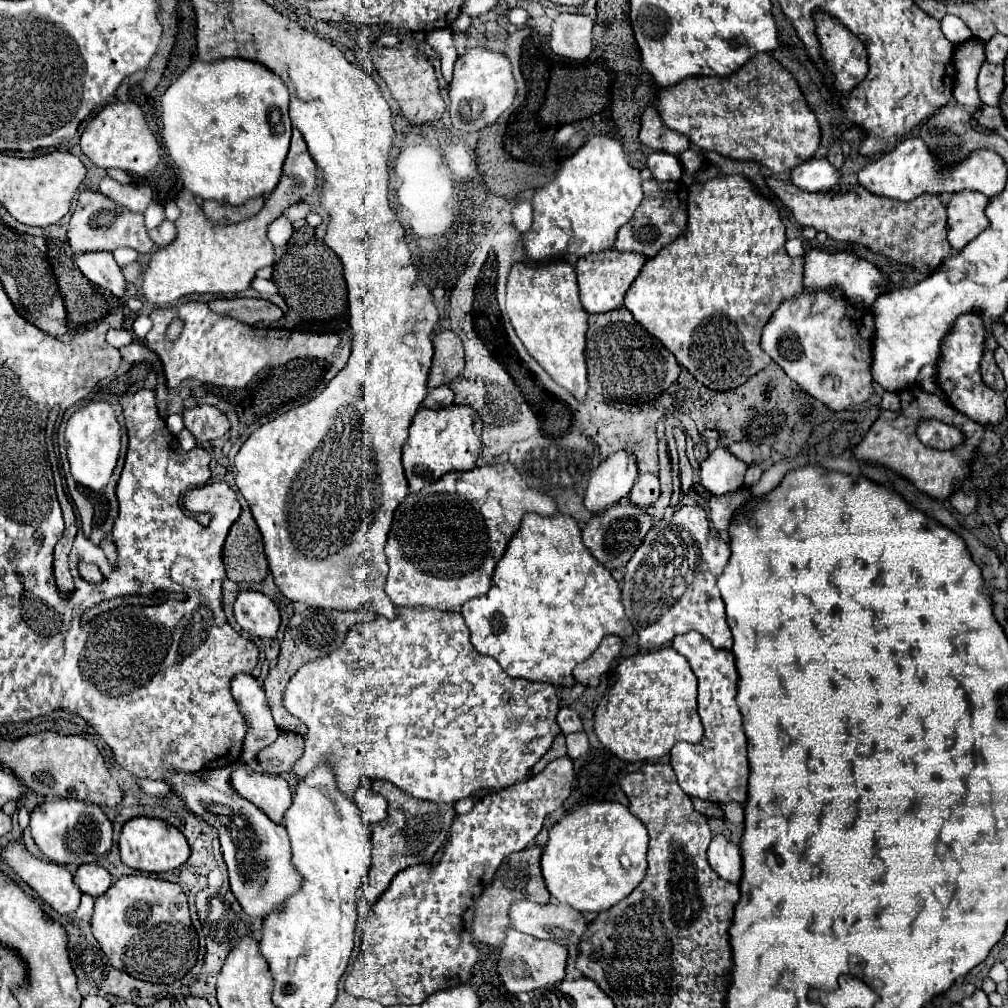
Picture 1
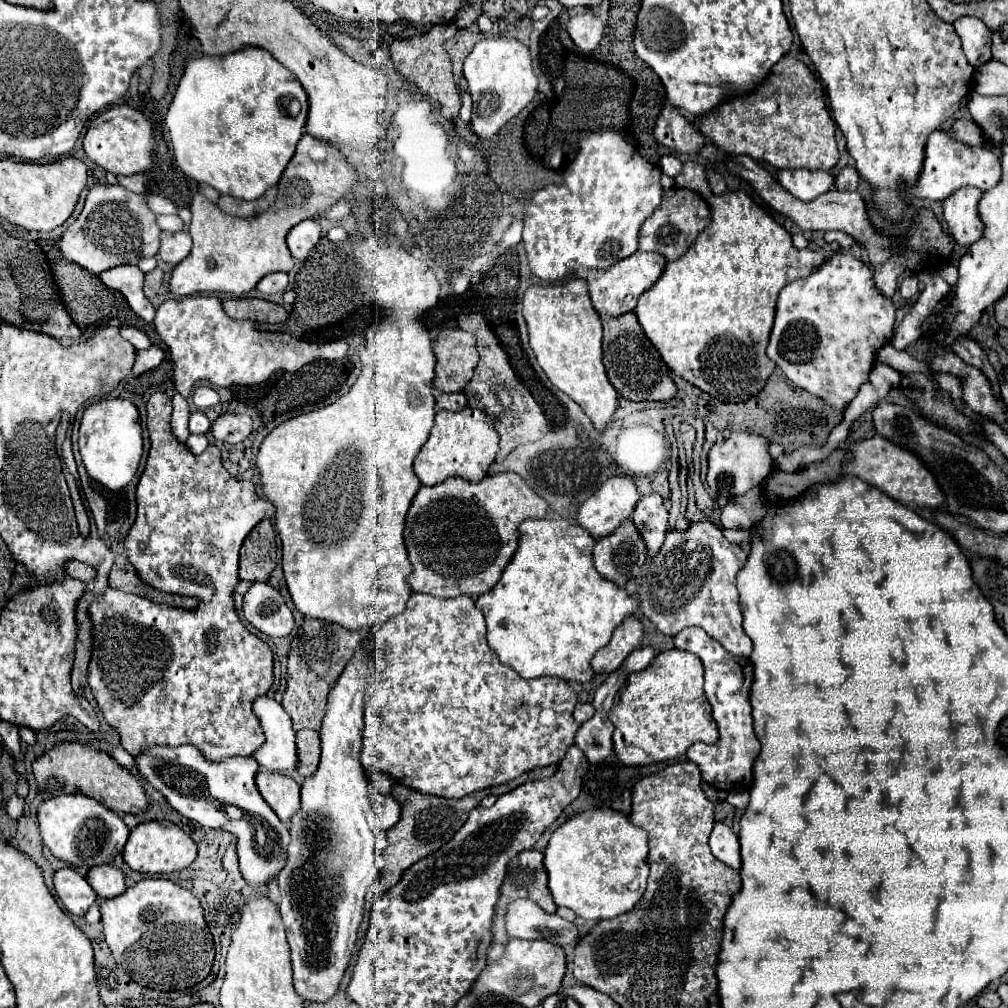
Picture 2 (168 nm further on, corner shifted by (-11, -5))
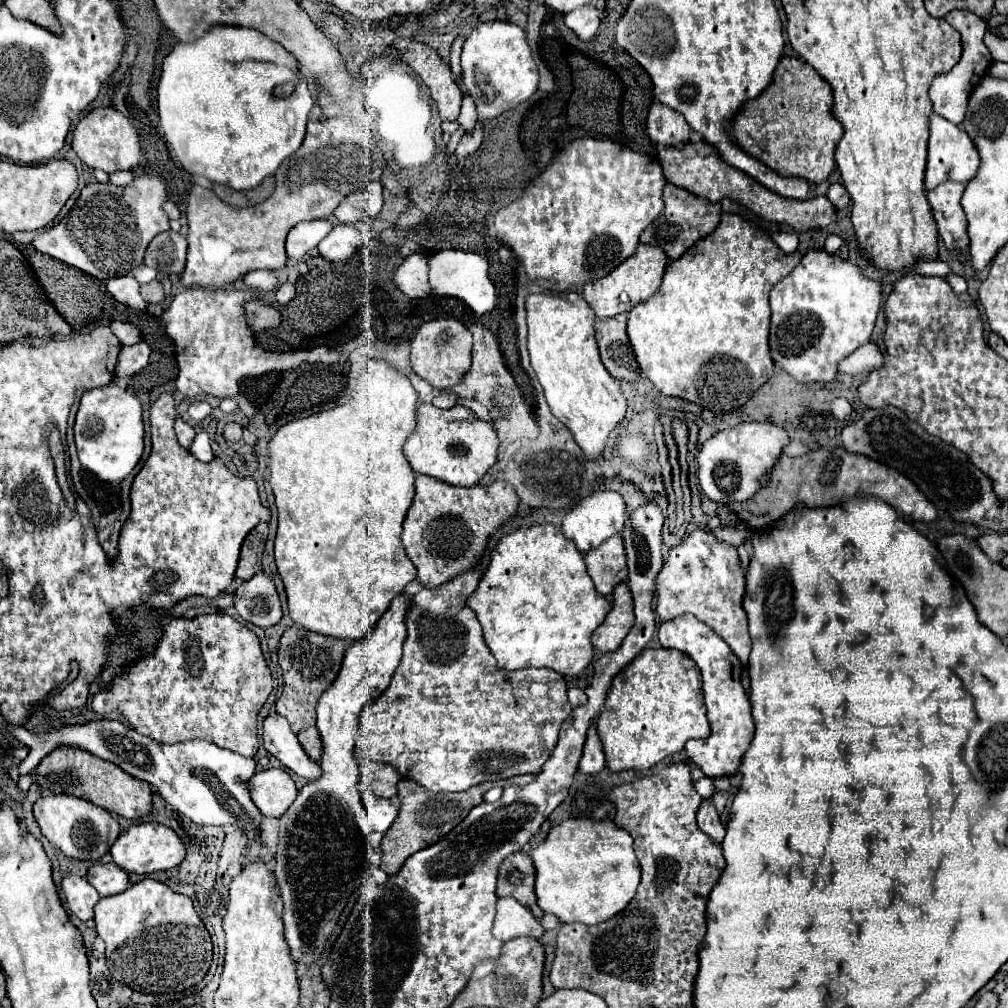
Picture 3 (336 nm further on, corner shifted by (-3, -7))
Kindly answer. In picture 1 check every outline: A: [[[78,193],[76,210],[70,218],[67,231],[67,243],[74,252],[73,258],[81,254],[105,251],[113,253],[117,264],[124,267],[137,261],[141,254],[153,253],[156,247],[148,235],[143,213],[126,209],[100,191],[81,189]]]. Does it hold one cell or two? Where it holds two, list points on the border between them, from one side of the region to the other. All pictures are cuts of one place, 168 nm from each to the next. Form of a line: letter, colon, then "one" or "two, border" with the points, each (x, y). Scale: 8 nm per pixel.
A: two, border (112, 252), (117, 247), (129, 246), (141, 253)

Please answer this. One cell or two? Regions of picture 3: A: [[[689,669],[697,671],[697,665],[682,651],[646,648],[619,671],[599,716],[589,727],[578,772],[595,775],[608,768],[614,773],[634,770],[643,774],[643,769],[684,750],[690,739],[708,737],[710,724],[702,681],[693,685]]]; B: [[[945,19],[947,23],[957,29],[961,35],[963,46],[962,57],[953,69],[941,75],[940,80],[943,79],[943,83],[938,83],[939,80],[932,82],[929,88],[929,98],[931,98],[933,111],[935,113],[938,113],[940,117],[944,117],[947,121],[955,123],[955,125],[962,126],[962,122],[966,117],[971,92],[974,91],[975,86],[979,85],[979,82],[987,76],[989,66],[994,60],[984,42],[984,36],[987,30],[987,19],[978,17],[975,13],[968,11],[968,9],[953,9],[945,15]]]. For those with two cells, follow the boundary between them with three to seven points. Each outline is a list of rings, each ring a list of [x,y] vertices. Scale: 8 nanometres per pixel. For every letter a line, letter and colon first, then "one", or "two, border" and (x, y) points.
A: two, border (594, 724), (604, 753), (606, 767)
B: one

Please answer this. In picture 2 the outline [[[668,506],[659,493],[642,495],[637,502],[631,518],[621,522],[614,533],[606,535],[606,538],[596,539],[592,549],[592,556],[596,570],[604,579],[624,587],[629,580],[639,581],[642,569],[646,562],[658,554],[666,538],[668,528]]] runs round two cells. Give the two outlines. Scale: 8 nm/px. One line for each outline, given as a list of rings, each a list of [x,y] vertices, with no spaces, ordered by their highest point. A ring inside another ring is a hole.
[[[659,493],[642,495],[637,502],[631,516],[636,530],[639,530],[640,538],[644,539],[644,546],[647,546],[648,558],[646,562],[658,554],[666,538],[668,528],[668,506]]]
[[[629,518],[621,522],[614,533],[596,539],[592,556],[596,570],[604,579],[624,587],[629,580],[639,581],[648,551]]]

